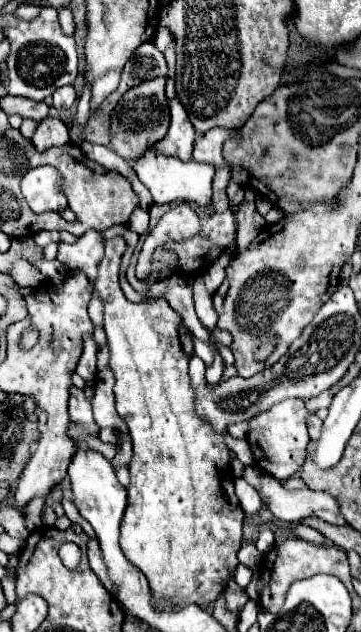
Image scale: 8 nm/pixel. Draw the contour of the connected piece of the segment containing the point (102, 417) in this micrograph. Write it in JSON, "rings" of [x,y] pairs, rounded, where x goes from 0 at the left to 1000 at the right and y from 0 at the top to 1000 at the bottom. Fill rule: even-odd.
{"rings":[[[294,546],[271,555],[271,600],[266,600],[266,622],[255,631],[255,647],[260,647],[260,663],[266,669],[288,679],[316,679],[316,682],[355,682],[349,669],[332,663],[332,657],[316,647],[316,593],[299,581],[299,552]]]}

